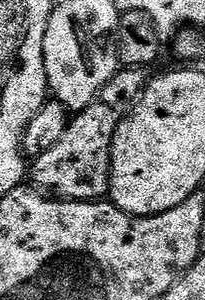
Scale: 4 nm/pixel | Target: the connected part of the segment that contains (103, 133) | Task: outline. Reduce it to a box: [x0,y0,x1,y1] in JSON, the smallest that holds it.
[28,67,147,203]

